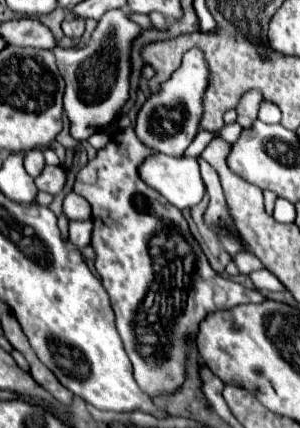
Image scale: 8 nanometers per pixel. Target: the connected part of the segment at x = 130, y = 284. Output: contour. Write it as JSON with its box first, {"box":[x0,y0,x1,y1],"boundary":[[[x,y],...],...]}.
{"box":[73,127,265,393],"boundary":[[[129,127],[117,133],[107,143],[105,149],[97,151],[97,157],[91,159],[85,165],[85,169],[77,173],[75,187],[73,187],[73,191],[85,197],[93,207],[91,221],[95,229],[91,237],[91,247],[97,253],[95,269],[99,273],[101,285],[111,297],[117,331],[133,363],[135,379],[141,385],[141,389],[147,393],[171,389],[173,373],[177,379],[177,387],[183,385],[187,377],[189,339],[197,337],[199,323],[209,313],[225,311],[241,303],[263,303],[265,301],[265,297],[257,289],[245,289],[243,285],[217,275],[211,269],[207,257],[203,255],[199,243],[193,239],[189,225],[183,219],[181,211],[169,211],[167,201],[139,177],[141,163],[151,155],[157,155],[157,151],[143,145],[137,139],[133,127]]]}

